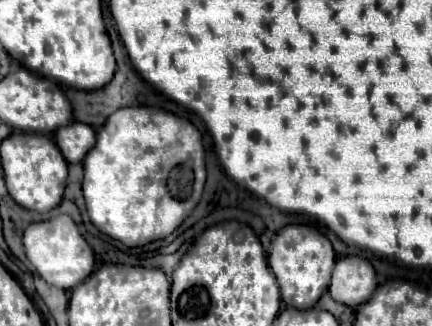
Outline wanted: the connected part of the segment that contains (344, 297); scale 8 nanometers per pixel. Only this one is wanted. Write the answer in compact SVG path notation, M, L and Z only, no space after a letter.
M346 256L336 260L332 284L328 288L330 296L336 302L356 308L358 304L364 304L374 290L376 290L376 272L368 260L358 256Z

